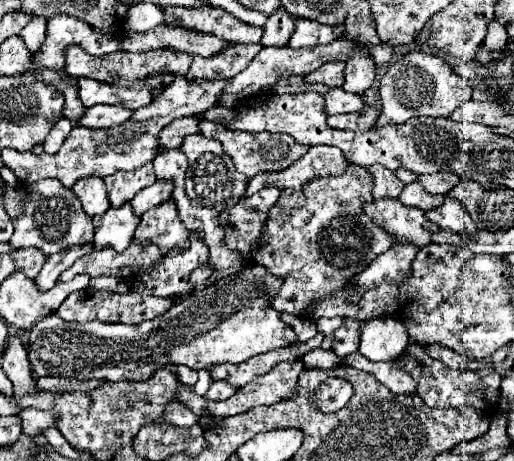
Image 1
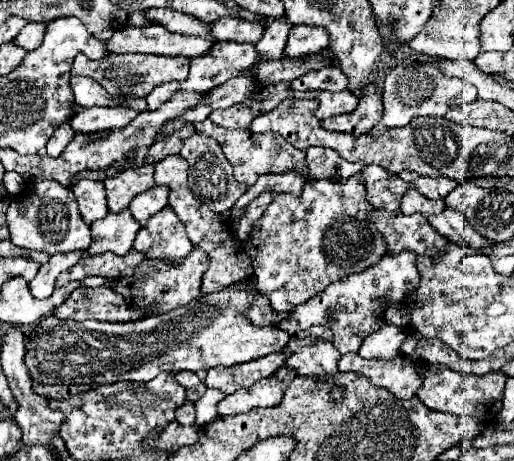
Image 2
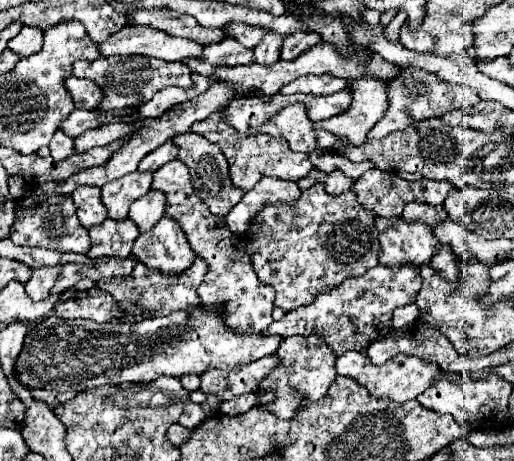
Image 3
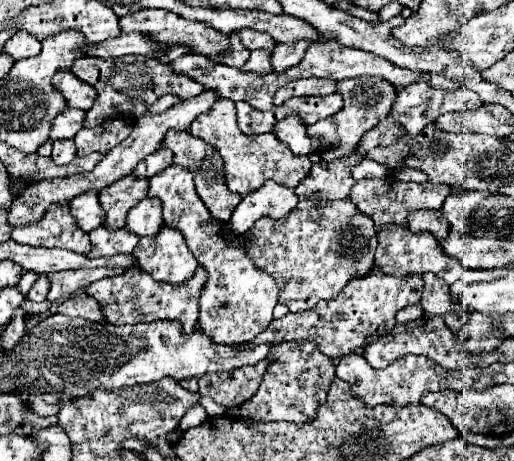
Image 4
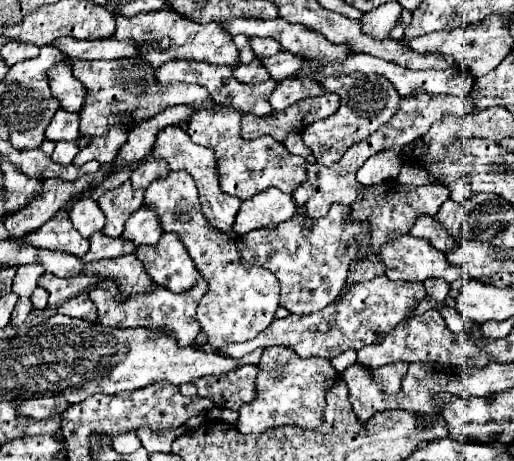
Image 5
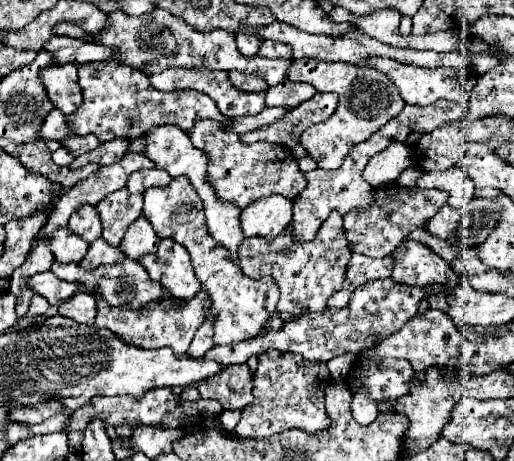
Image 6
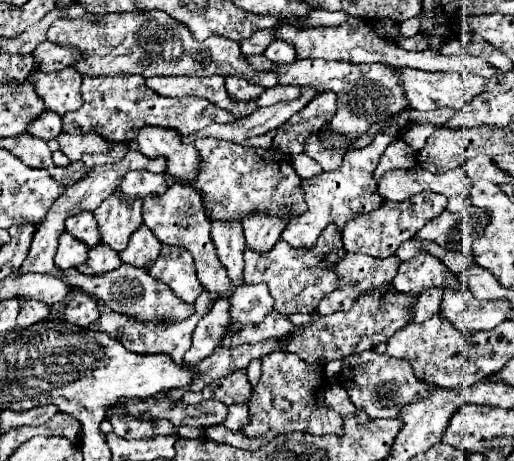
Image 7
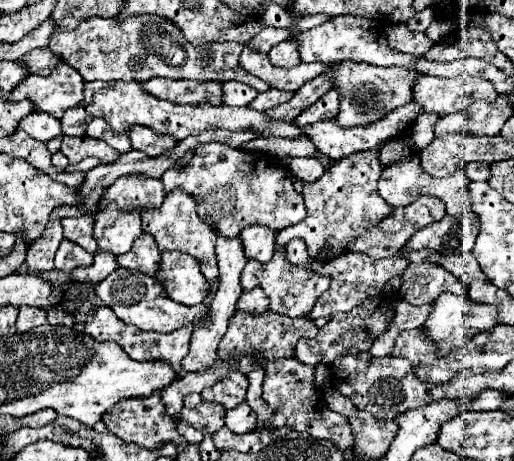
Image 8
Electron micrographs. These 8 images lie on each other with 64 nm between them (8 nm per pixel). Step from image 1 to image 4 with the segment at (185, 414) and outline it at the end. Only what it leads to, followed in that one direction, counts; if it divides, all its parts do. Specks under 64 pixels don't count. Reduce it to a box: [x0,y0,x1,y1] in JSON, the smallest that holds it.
[180,404,208,432]

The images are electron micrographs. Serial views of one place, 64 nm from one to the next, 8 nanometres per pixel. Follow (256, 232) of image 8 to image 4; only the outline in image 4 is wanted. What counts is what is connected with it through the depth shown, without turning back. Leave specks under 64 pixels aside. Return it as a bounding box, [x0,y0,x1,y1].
[228,180,298,234]

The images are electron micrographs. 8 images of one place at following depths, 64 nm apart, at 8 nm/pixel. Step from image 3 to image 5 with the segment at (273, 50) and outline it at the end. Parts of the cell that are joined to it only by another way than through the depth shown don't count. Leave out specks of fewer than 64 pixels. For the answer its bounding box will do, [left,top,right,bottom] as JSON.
[232,58,268,84]

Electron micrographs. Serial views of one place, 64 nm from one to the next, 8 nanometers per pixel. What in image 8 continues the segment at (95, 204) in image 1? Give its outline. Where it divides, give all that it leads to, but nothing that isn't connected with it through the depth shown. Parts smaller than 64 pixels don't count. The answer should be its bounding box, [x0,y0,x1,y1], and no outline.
[62,216,96,252]

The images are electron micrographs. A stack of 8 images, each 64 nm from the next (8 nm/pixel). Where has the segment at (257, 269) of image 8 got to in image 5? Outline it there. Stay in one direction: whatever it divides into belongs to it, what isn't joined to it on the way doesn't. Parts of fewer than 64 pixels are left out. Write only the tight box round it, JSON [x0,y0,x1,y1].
[236,204,368,314]

